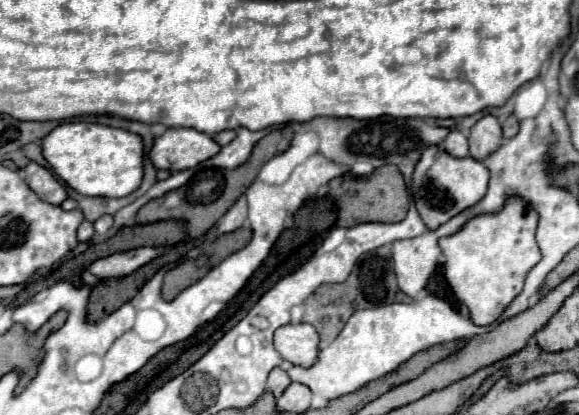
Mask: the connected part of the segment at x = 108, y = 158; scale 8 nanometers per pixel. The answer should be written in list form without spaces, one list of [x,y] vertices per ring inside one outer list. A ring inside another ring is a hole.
[[[63,122],[43,142],[43,156],[53,172],[81,196],[121,198],[135,192],[143,178],[143,140],[139,134],[89,122]]]

